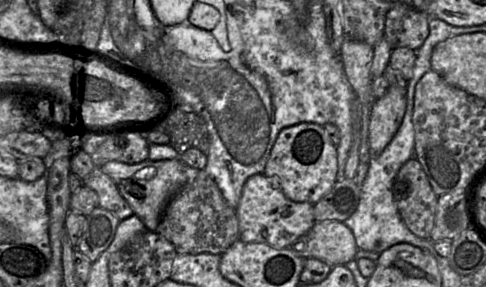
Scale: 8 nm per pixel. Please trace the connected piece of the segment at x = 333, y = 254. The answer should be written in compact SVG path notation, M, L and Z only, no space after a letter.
M318 221L290 245L290 251L334 267L354 260L357 246L352 231L343 222Z

